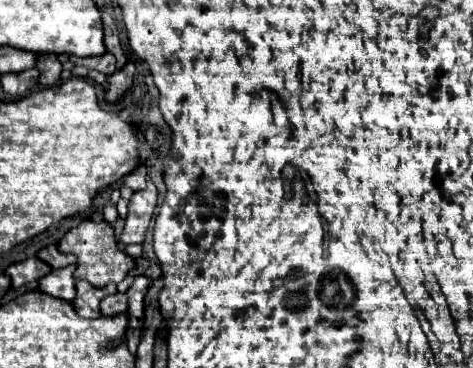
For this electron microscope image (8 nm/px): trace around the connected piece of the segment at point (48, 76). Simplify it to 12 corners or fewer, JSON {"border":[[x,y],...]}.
{"border":[[55,55],[37,57],[39,83],[51,87],[59,81],[61,63]]}

